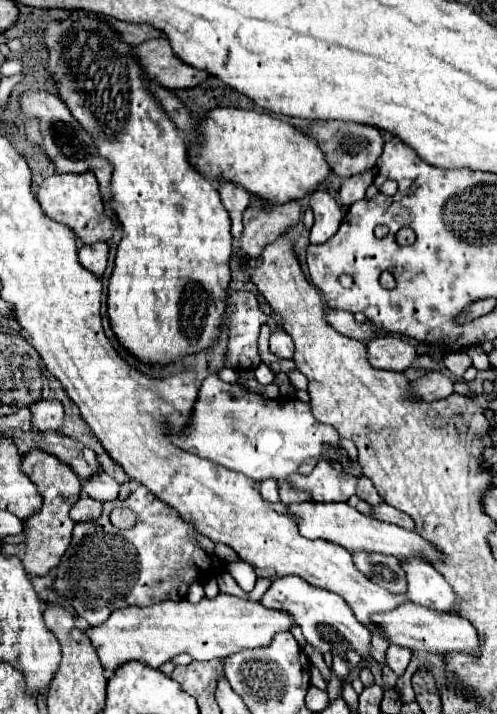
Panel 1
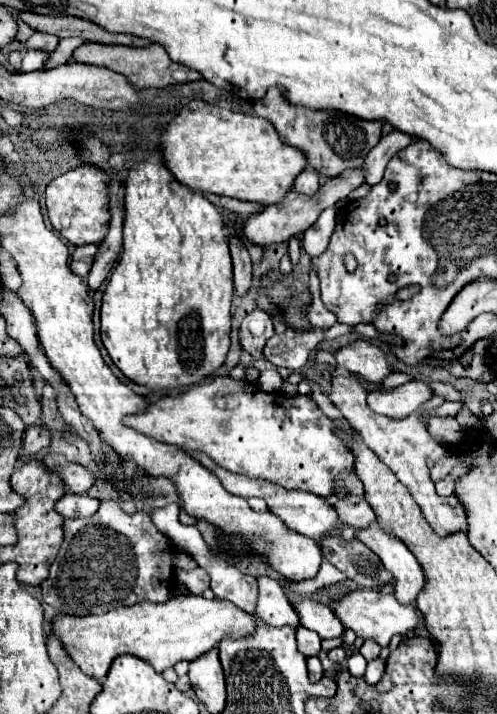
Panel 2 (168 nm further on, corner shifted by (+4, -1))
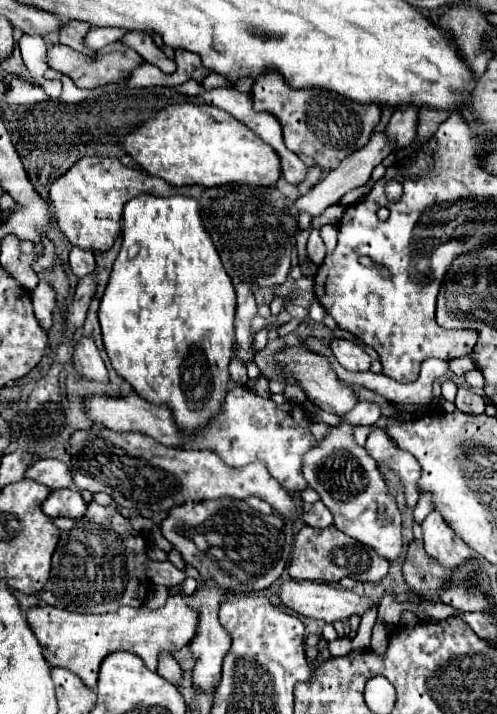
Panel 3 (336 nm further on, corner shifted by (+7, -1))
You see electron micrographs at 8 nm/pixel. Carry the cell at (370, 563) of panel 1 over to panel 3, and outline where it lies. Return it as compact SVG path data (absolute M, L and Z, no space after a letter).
M303 527L295 535L295 547L293 557L289 563L289 575L293 579L313 579L321 583L339 583L343 577L351 577L355 581L381 581L389 571L389 561L377 555L377 551L369 545L363 545L359 541L353 541L345 533L341 533L337 527Z

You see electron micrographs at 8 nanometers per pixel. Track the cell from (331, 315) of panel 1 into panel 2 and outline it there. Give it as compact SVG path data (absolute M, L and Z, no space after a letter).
M310 273L310 293L312 293L312 305L308 309L308 321L312 323L312 327L320 327L320 329L330 329L332 325L338 323L336 315L332 315L332 311L328 311L324 307L324 303L320 301L320 293L318 293L318 281L316 281L316 273Z

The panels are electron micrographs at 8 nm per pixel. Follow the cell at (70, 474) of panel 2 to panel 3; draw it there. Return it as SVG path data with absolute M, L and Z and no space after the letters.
M39 459L33 465L29 465L27 479L33 479L49 489L63 489L73 487L73 479L69 473L69 467L59 459Z

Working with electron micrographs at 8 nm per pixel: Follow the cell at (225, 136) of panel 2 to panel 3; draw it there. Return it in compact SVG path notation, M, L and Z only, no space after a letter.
M181 103L165 107L157 113L157 117L145 121L121 139L121 147L149 175L161 177L175 187L195 183L203 187L223 183L269 187L281 177L277 153L233 115L207 103Z

